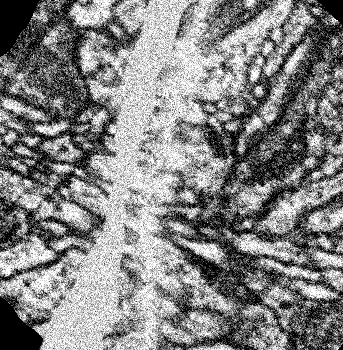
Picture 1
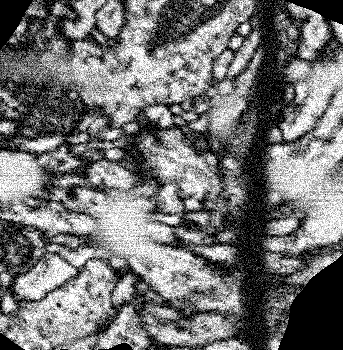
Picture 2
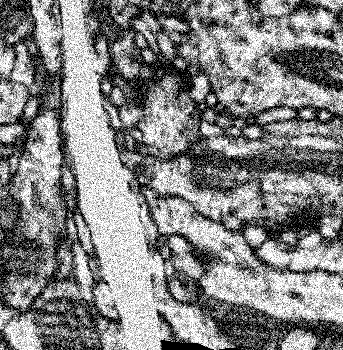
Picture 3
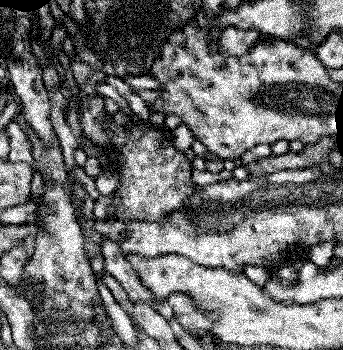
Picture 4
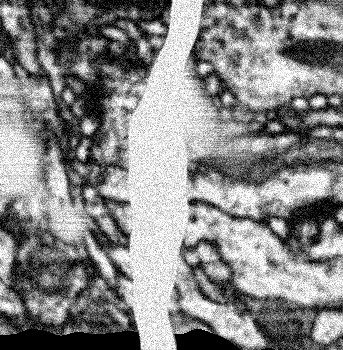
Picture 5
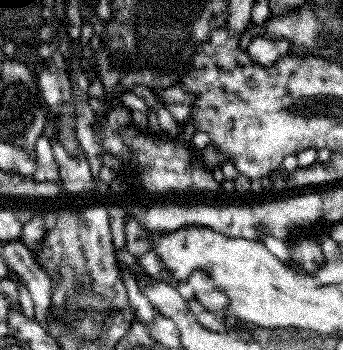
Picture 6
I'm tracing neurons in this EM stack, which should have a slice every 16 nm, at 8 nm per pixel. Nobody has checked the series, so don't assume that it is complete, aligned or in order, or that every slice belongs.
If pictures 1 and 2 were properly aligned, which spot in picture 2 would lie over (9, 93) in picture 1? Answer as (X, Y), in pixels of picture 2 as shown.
(3, 116)

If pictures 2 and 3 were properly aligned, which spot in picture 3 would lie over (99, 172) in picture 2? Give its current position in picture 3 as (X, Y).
(126, 50)

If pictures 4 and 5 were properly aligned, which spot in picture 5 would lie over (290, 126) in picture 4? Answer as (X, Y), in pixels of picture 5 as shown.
(324, 82)

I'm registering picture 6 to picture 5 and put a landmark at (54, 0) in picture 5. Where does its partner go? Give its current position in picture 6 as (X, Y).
(88, 64)

